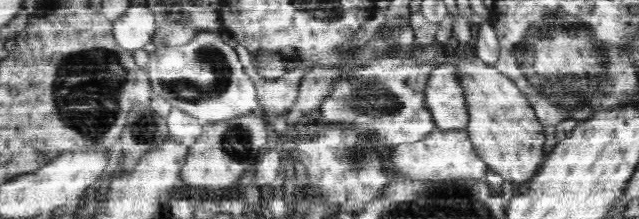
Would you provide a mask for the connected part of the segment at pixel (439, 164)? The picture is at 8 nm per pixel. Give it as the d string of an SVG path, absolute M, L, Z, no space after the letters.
M437 128L425 138L413 143L401 143L395 147L392 154L392 165L399 171L400 177L411 179L459 179L473 178L485 179L490 167L483 161L483 158L475 151L469 132L465 129L441 129Z

